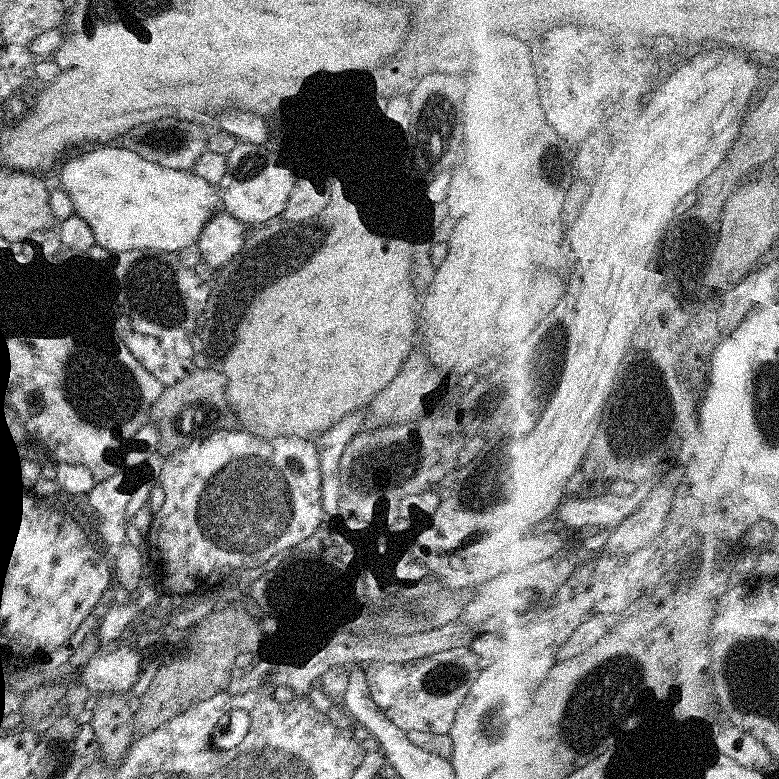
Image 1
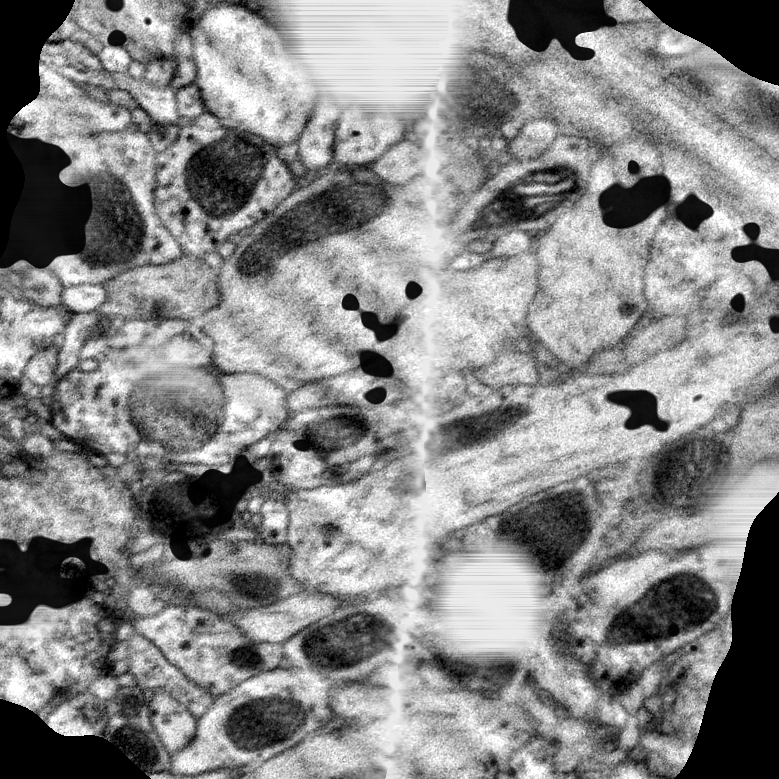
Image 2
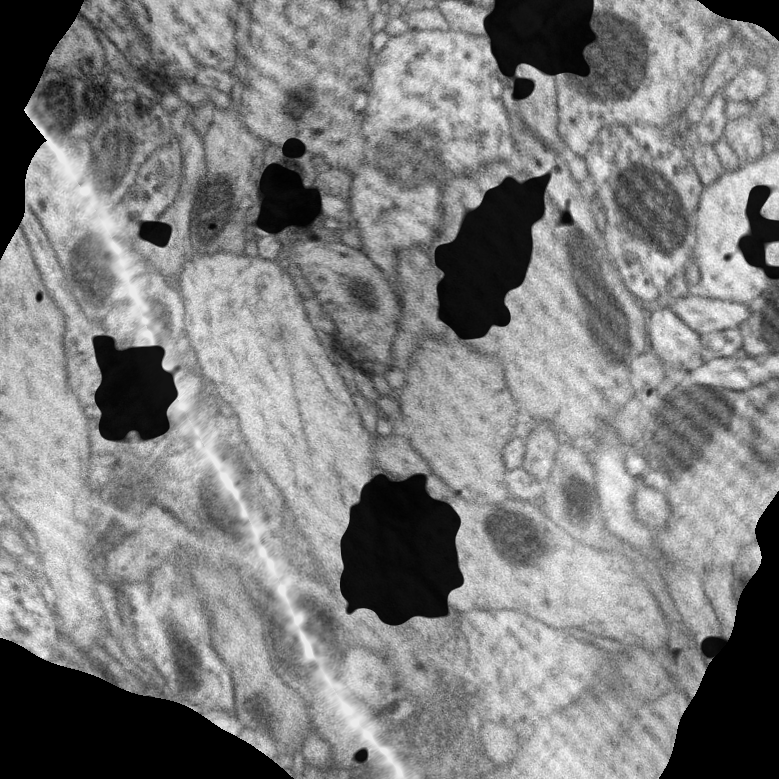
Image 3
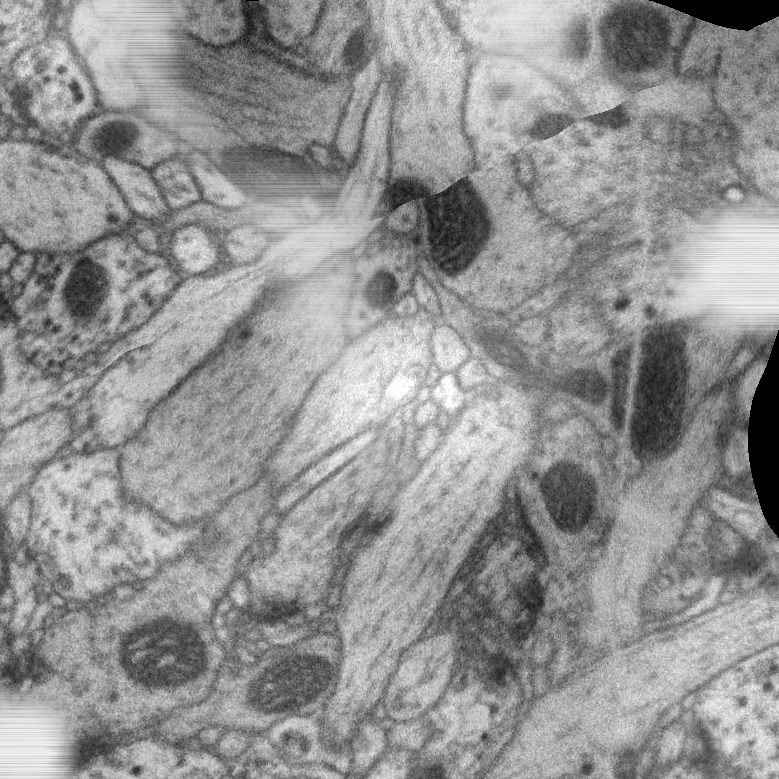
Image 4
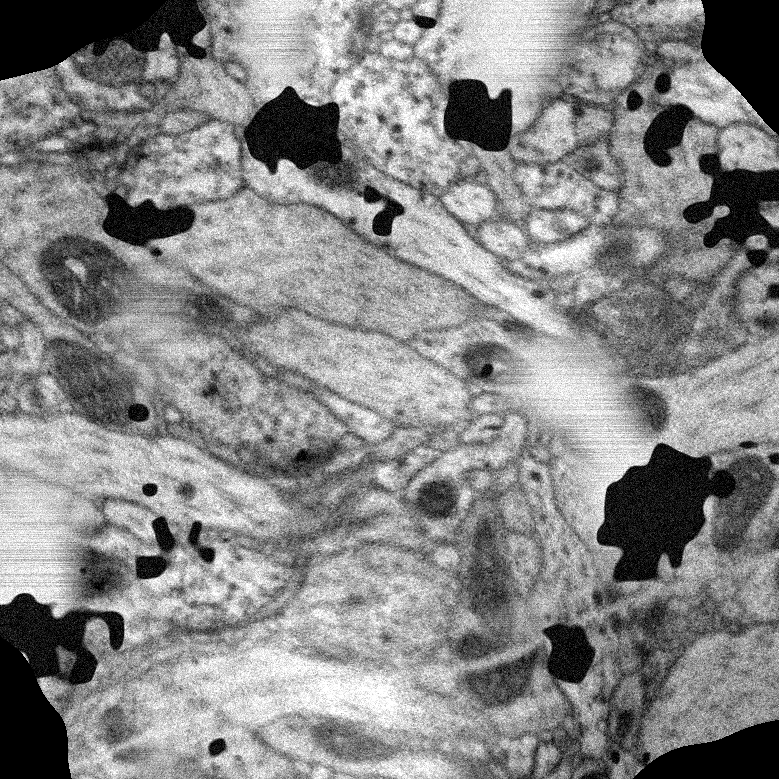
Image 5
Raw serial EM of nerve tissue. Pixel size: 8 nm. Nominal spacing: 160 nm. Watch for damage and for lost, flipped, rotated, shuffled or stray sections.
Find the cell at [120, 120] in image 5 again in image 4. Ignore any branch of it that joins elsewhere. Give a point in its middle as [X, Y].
[23, 451]

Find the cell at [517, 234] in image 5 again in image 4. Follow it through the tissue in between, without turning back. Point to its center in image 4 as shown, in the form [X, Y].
[246, 244]

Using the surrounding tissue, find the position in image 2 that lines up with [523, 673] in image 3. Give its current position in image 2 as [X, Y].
[713, 250]

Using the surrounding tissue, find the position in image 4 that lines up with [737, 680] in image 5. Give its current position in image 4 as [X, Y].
[756, 128]

